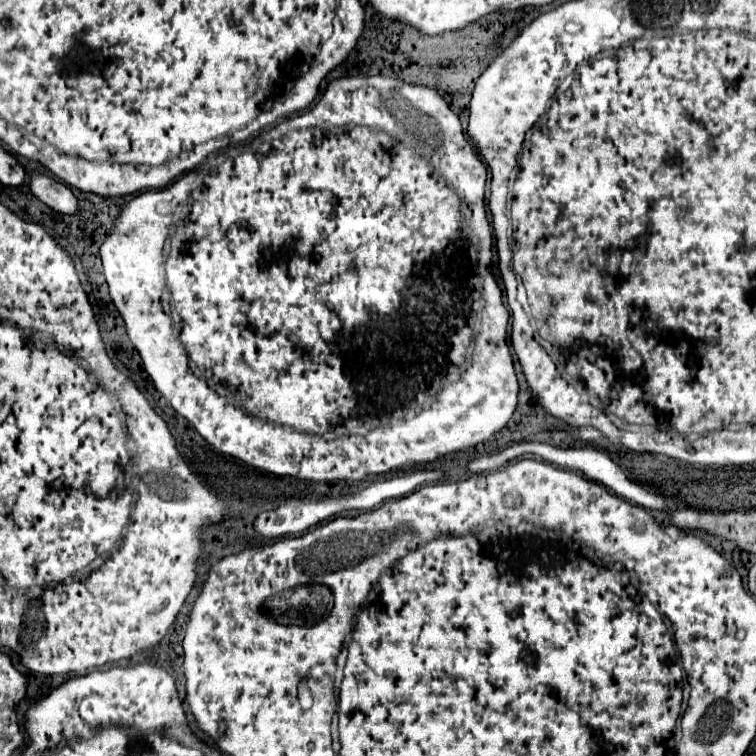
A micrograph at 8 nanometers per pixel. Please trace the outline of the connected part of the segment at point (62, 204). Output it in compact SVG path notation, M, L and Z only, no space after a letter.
M40 173L30 175L30 189L42 203L46 203L50 209L58 213L74 215L80 209L78 197L72 193L72 189L46 175L40 175Z

